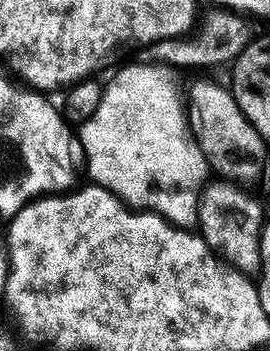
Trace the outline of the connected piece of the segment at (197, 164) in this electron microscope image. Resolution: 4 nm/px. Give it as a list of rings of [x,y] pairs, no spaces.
[[[137,62],[126,65],[112,81],[107,81],[98,110],[94,110],[92,117],[79,125],[78,144],[84,147],[84,160],[88,163],[87,179],[91,183],[113,192],[133,210],[156,212],[178,228],[191,229],[197,223],[200,193],[209,179],[210,169],[187,127],[181,97],[180,100],[176,97],[176,88],[163,70],[163,67],[154,64]]]

